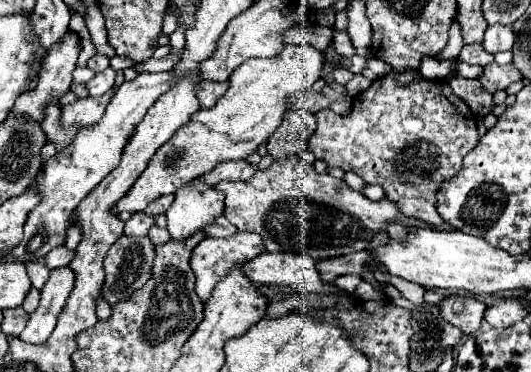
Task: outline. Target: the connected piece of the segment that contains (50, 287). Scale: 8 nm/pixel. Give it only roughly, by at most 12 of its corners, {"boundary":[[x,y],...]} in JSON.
{"boundary":[[52,269],[20,339],[44,343],[62,313],[74,273]]}

